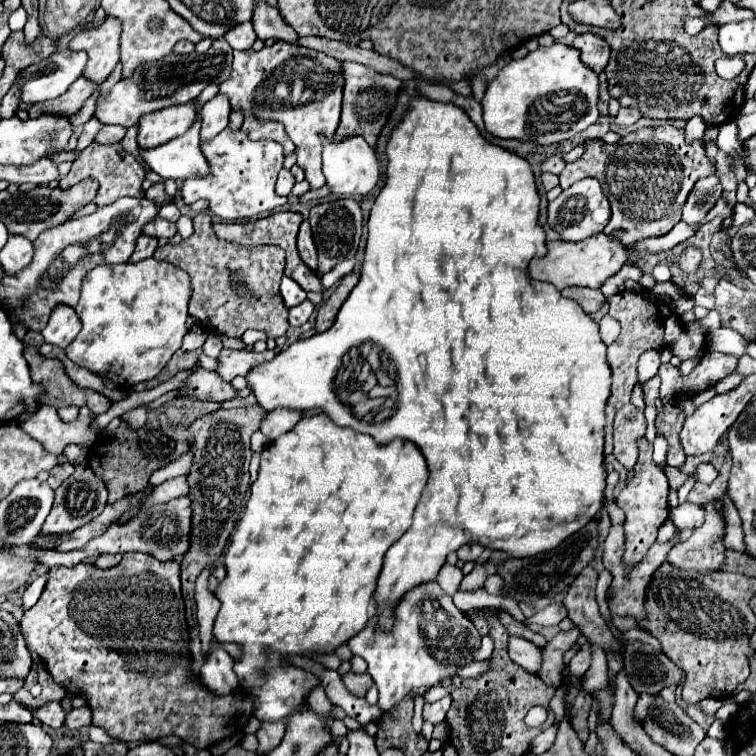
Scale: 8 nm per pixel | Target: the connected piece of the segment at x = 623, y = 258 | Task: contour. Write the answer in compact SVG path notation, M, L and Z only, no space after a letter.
M596 233L594 237L586 237L578 243L550 241L548 253L542 259L532 259L530 277L548 281L548 283L556 285L556 289L560 289L560 291L570 285L598 289L598 287L602 287L602 283L608 277L618 273L626 261L628 261L628 247L624 247L622 241L618 241L618 237L610 237L606 233Z

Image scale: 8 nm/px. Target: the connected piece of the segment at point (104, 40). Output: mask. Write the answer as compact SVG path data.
M106 17L98 27L80 29L72 37L68 47L74 51L84 49L90 57L84 77L102 83L114 71L114 67L120 63L120 35L122 21L116 17Z

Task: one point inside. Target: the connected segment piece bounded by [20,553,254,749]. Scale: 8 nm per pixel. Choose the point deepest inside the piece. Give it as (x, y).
(118, 637)

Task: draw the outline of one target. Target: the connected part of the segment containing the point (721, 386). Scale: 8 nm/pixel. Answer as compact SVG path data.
M732 373L730 377L724 377L722 381L718 381L718 385L714 385L714 389L716 389L716 393L728 393L728 391L734 389L740 381L742 381L742 375Z

